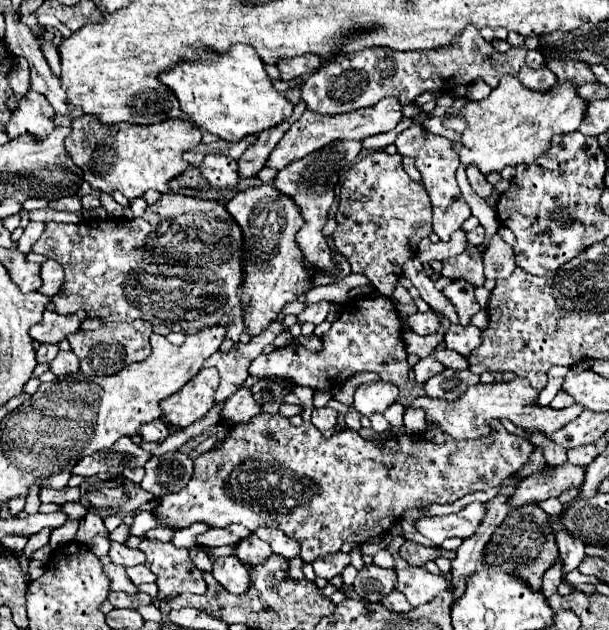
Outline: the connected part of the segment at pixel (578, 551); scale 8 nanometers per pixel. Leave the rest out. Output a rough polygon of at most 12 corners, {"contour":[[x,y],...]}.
{"contour":[[564,528],[556,544],[564,562],[562,576],[576,570],[586,558],[580,538]]}

